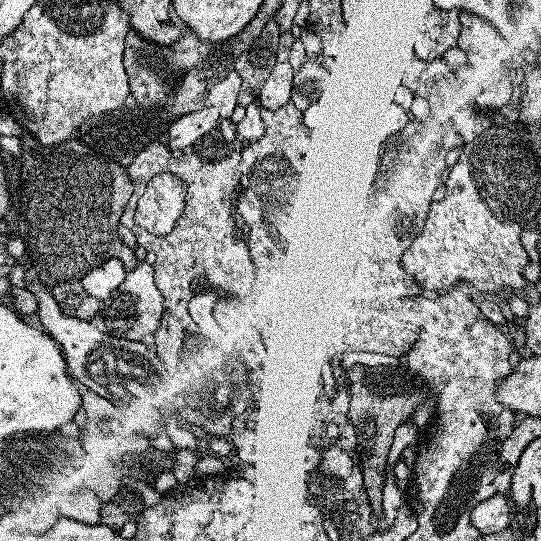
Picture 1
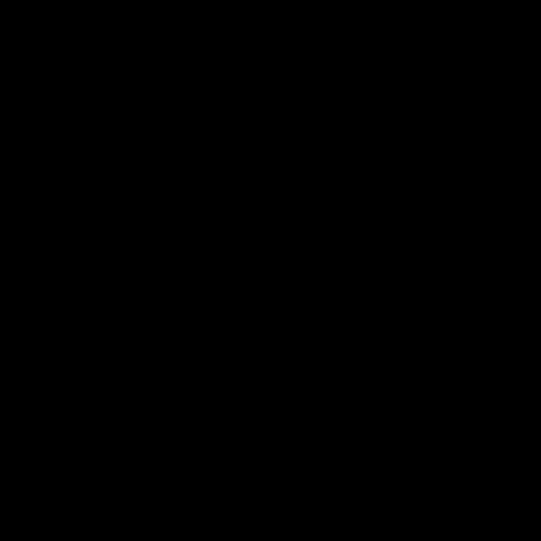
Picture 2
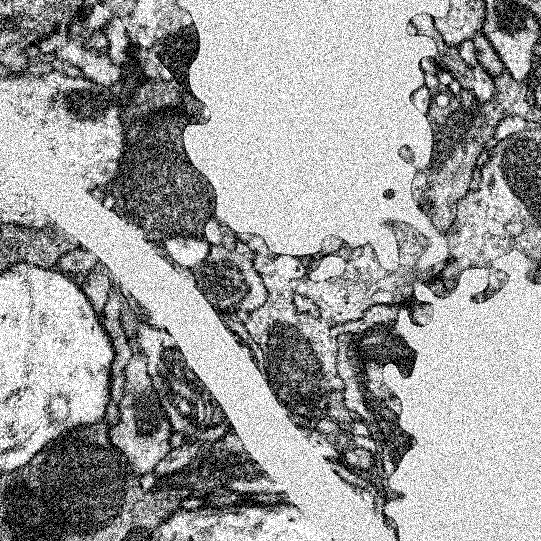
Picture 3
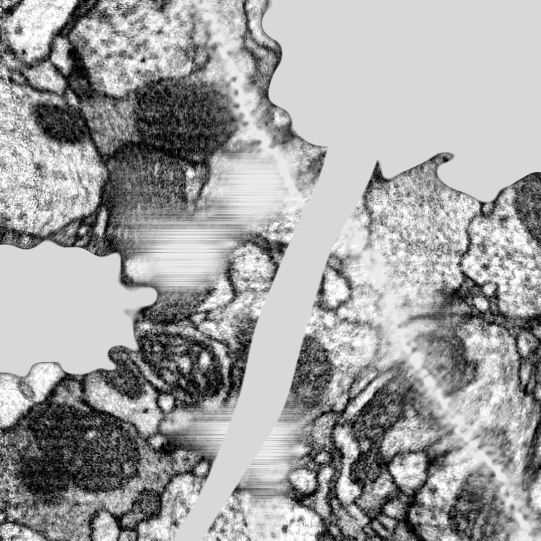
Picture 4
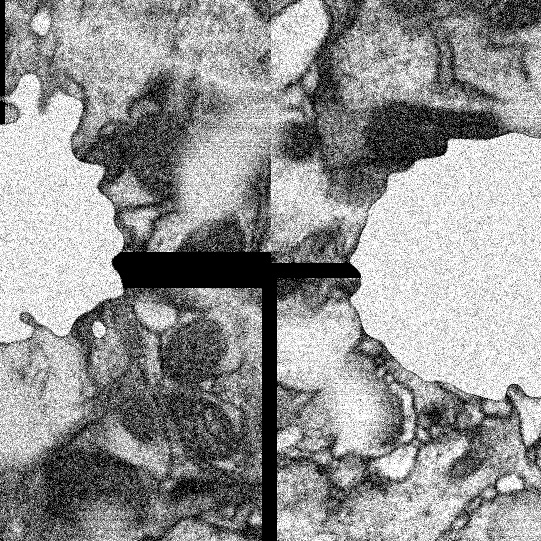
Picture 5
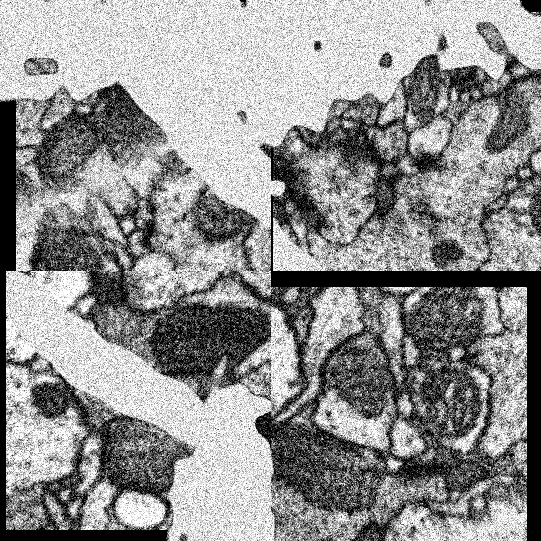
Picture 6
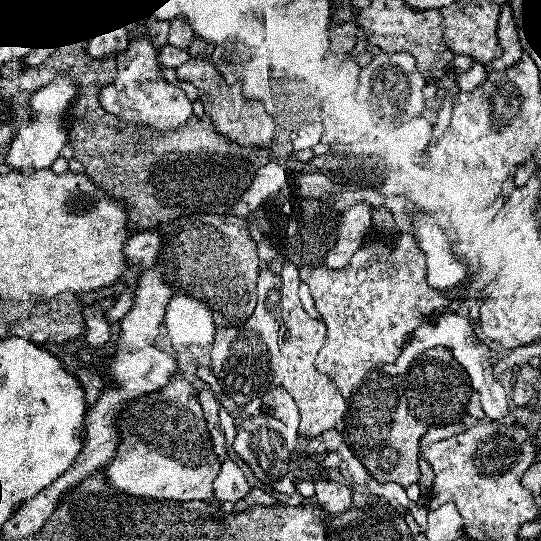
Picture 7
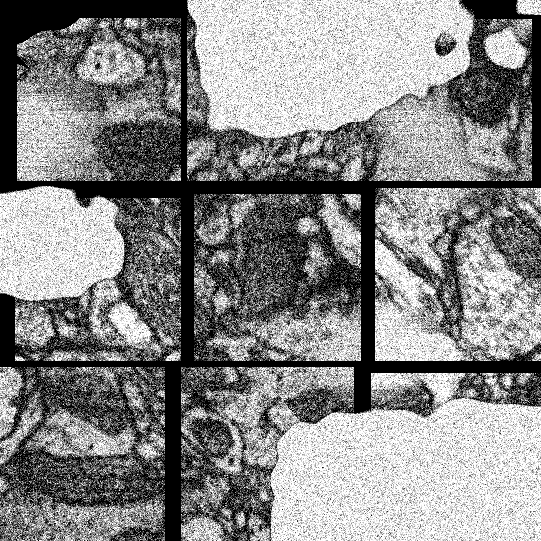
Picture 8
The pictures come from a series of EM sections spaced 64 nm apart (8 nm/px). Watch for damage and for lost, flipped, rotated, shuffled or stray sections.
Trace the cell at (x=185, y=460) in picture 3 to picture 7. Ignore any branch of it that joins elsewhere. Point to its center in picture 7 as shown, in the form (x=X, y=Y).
(x=231, y=486)

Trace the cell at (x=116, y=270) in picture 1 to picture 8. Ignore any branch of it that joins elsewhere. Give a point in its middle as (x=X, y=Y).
(x=131, y=326)

